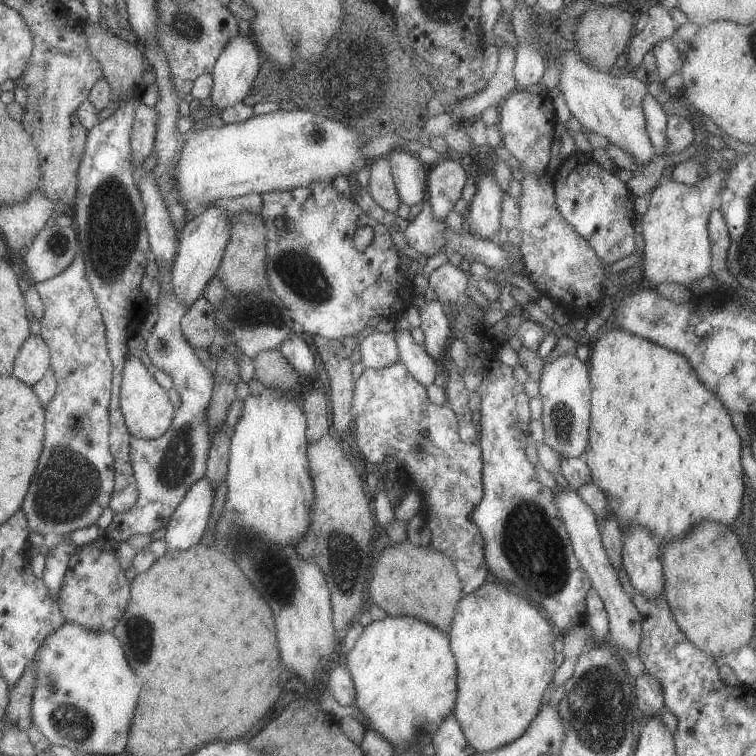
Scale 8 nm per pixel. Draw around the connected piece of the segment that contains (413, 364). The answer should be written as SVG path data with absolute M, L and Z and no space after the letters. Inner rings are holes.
M395 331L400 362L408 369L408 372L420 382L420 384L431 385L435 382L438 365L434 358L428 354L425 347L420 346L410 332Z

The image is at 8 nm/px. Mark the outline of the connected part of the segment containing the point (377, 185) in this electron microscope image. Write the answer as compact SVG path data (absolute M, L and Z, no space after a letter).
M384 156L374 159L367 168L370 171L368 190L372 198L380 208L396 214L401 198L395 185L391 162Z

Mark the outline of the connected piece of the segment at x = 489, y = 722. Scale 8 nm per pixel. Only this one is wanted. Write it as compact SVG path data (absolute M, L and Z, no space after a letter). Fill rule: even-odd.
M492 578L487 580L478 590L462 598L459 602L458 612L456 612L456 616L454 616L454 622L452 622L452 630L450 630L448 635L450 646L457 662L458 688L453 715L457 718L468 744L474 748L476 753L487 753L514 742L526 732L532 720L537 717L537 714L540 712L545 702L545 697L543 696L544 690L547 690L552 685L553 674L557 669L554 665L554 654L556 654L554 642L558 635L556 628L552 626L552 622L547 618L544 611L536 606L536 604L530 602L525 595L521 595L518 591L506 584L504 584L504 586L496 584L494 578Z

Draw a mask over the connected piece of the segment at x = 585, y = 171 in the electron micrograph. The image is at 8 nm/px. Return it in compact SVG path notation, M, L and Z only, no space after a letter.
M575 151L561 162L556 175L552 177L558 210L576 229L576 232L588 241L588 244L595 250L598 258L601 258L606 265L614 264L614 262L618 262L618 260L632 254L636 250L634 238L637 234L634 231L634 217L638 215L635 196L626 187L626 178L623 175L616 175L610 171L599 165L586 153Z

